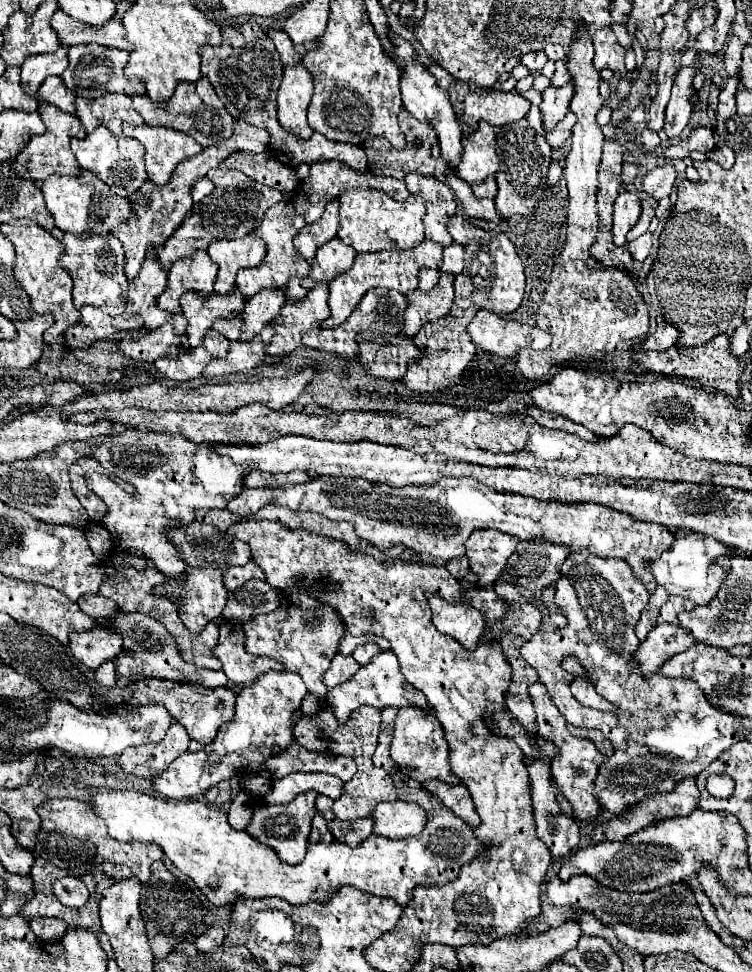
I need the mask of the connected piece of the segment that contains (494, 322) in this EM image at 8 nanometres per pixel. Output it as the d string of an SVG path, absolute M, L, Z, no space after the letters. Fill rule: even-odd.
M478 311L474 319L470 321L470 337L480 347L484 353L494 353L500 357L512 357L516 355L522 347L530 349L546 349L552 336L547 331L542 331L536 326L536 313L534 311L516 311L512 315L496 315L490 311Z

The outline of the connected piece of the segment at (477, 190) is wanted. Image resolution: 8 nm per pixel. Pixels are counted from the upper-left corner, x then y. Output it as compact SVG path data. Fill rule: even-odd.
M486 179L486 183L482 185L472 185L472 191L476 197L496 197L496 181L494 179Z

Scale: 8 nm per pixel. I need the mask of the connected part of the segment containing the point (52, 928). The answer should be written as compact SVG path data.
M40 917L40 919L30 921L30 929L42 941L56 941L66 933L66 923L54 917Z

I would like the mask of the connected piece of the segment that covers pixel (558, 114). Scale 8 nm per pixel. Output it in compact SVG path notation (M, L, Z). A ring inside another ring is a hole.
M572 81L564 87L548 87L542 97L544 101L540 109L544 115L544 129L550 131L568 113L568 103L572 101Z

